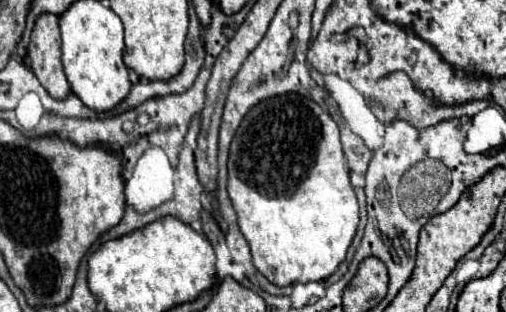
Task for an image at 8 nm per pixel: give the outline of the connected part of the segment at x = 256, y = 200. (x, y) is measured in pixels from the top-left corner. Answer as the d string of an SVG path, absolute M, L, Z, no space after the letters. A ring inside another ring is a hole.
M300 95L274 97L244 117L230 145L228 195L238 213L240 231L252 249L254 267L278 287L328 279L346 259L360 221L338 125L316 101Z

